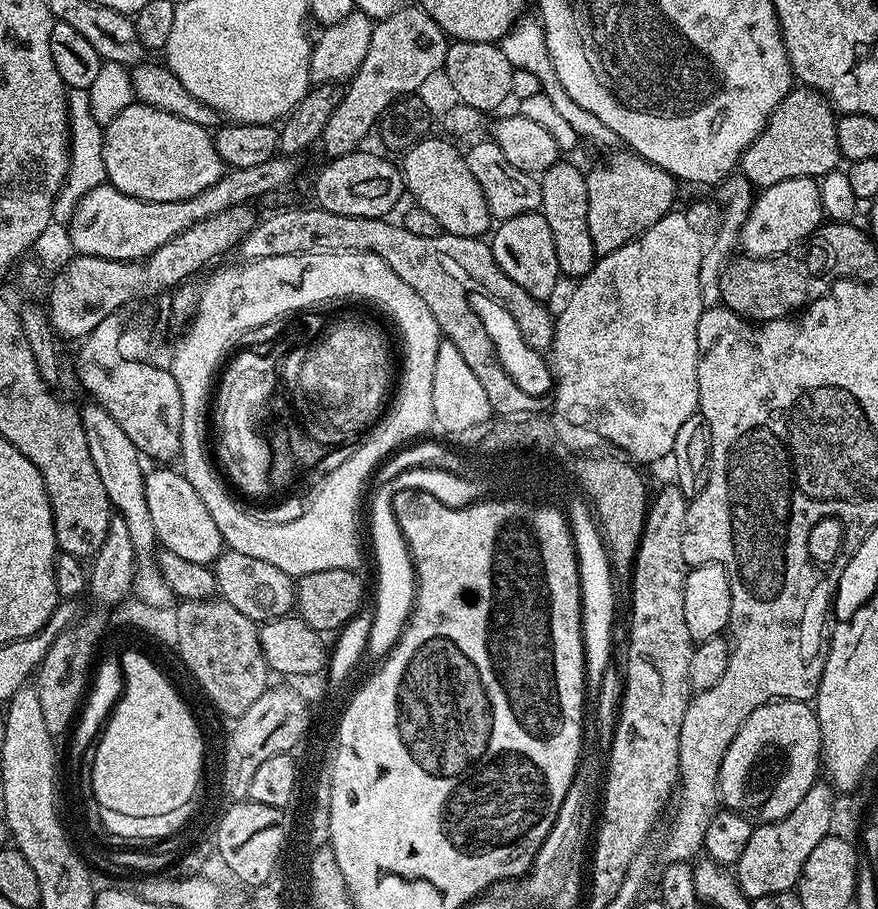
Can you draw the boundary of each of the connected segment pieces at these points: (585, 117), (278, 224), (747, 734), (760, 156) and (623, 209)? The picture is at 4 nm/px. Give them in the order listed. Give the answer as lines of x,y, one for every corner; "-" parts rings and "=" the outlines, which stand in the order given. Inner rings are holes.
526,16
518,20
512,25
511,30
504,35
499,41
500,49
504,53
514,70
530,71
540,84
541,91
548,96
555,109
559,111
559,115
571,125
574,132
578,134
579,139
590,141
600,148
608,148
612,140
608,140
608,136
616,135
614,130
602,122
596,114
591,114
590,110
585,110
567,94
562,87
562,82
558,80
558,76
554,71
554,64
550,60
549,47
546,46
543,25
537,20
530,20
=
319,206
311,207
288,207
273,211
266,215
268,217
265,220
263,217
250,230
250,234
246,234
238,249
239,255
244,255
241,257
249,261
267,256
297,256
311,252
372,252
382,258
382,262
386,262
386,266
390,266
390,270
394,270
394,274
398,274
398,278
402,278
402,282
410,285
417,294
432,294
428,290
430,266
434,264
432,260
439,260
448,271
457,271
464,277
469,293
484,294
498,302
514,318
522,338
536,352
543,353
551,349
556,322
553,313
548,313
549,305
526,294
518,282
506,275
506,270
498,266
487,239
441,234
429,241
418,238
418,234
410,234
403,223
391,224
388,218
343,217
342,214
331,213
=
771,700
742,722
722,758
716,784
727,811
767,822
790,814
806,798
806,790
818,783
821,772
820,727
815,707
802,700
=
803,86
793,87
786,98
778,102
774,114
770,114
762,134
754,138
752,145
740,157
739,171
757,189
774,186
774,182
786,182
786,178
819,178
827,172
837,171
842,164
837,119
837,113
821,92
=
616,150
601,168
587,173
590,238
597,257
610,254
673,211
678,181
631,150

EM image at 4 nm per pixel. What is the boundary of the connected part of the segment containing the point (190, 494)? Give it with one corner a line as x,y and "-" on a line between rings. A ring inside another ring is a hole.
156,466
144,478
146,486
146,507
150,509
150,518
154,521
154,534
159,547
165,552
178,554
178,558
186,558
186,562
198,562
209,566
215,565
226,545
222,534
218,534
218,526
214,518
210,518
210,510
202,498
198,498
198,490
190,486
183,471
172,466

